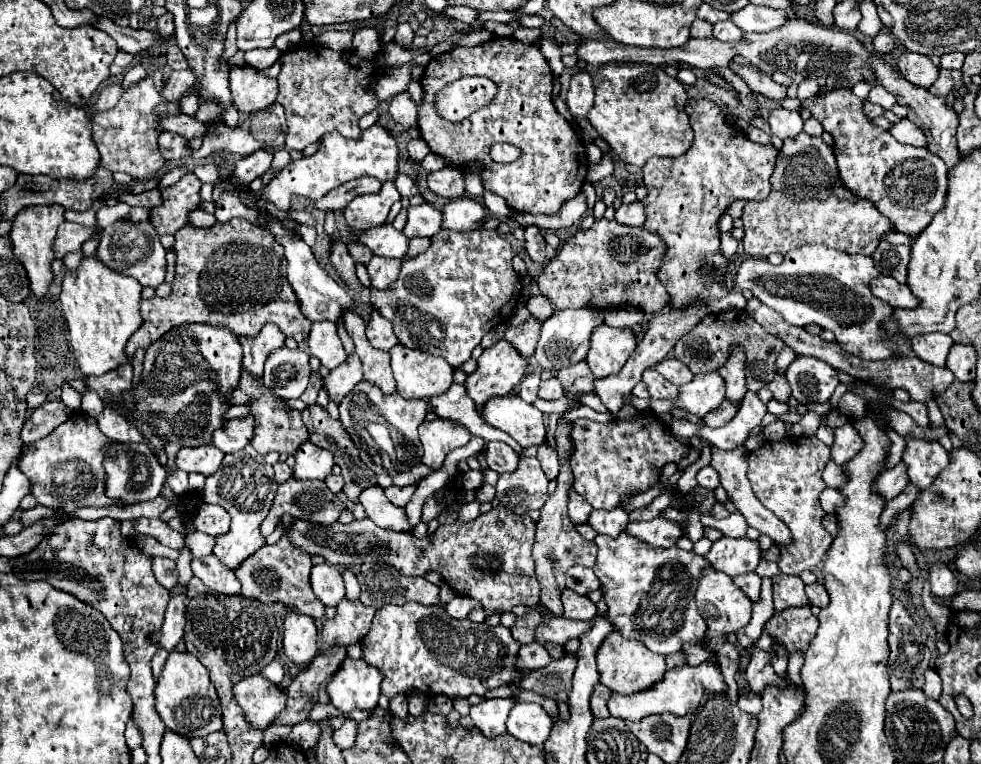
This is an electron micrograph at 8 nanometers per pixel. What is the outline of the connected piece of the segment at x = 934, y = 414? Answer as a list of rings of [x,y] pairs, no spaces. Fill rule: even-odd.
[[[932,399],[926,403],[928,407],[928,419],[930,419],[930,427],[940,427],[944,425],[944,418],[940,409],[938,409],[938,403]]]

